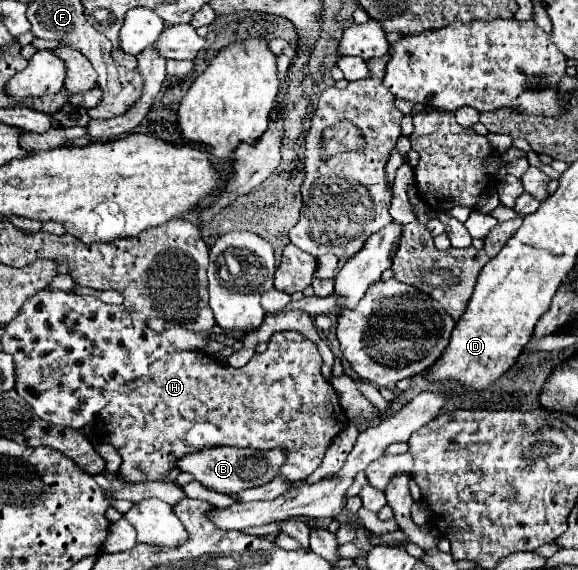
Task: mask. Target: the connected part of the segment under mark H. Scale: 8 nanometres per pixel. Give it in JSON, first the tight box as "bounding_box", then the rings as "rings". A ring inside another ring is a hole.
{"bounding_box":[94,331,346,485],"rings":[[[296,331],[274,333],[268,341],[264,353],[256,353],[244,367],[230,367],[218,361],[216,355],[202,351],[176,351],[162,357],[150,365],[148,375],[124,383],[114,395],[114,399],[100,411],[94,433],[98,441],[106,441],[116,447],[122,457],[120,475],[126,483],[160,481],[166,471],[174,467],[172,463],[186,455],[208,447],[232,445],[250,447],[256,451],[282,449],[286,451],[286,461],[282,463],[278,475],[286,477],[290,485],[302,483],[310,473],[322,465],[322,459],[332,445],[334,437],[346,427],[346,413],[338,403],[338,393],[328,379],[322,377],[322,357],[316,345]]]}

